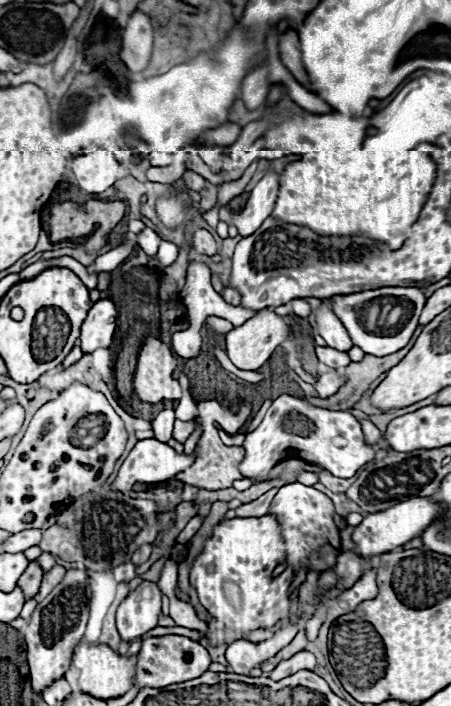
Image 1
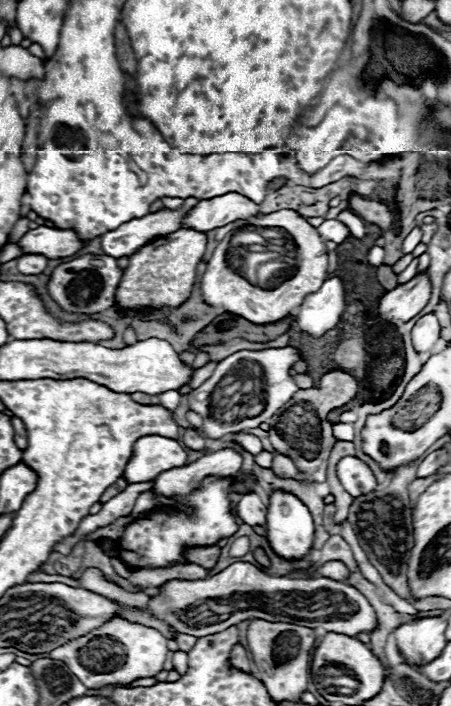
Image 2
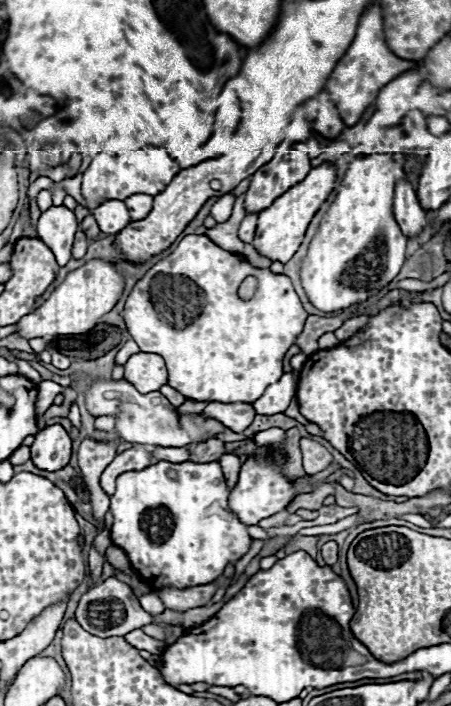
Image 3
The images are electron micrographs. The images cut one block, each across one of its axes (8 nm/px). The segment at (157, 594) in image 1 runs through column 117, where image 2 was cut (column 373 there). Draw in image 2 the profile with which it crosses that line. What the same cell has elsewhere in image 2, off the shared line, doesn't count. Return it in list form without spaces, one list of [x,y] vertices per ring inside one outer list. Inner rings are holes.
[[[236,562],[228,566],[224,572],[206,580],[168,580],[160,586],[158,596],[150,596],[148,608],[140,608],[140,610],[176,628],[176,632],[180,634],[190,634],[196,638],[218,634],[230,626],[238,626],[240,622],[254,620],[254,618],[266,622],[288,622],[306,628],[324,628],[326,632],[342,632],[348,636],[356,636],[358,632],[368,632],[376,624],[372,606],[354,586],[330,578],[268,576],[248,562]]]

